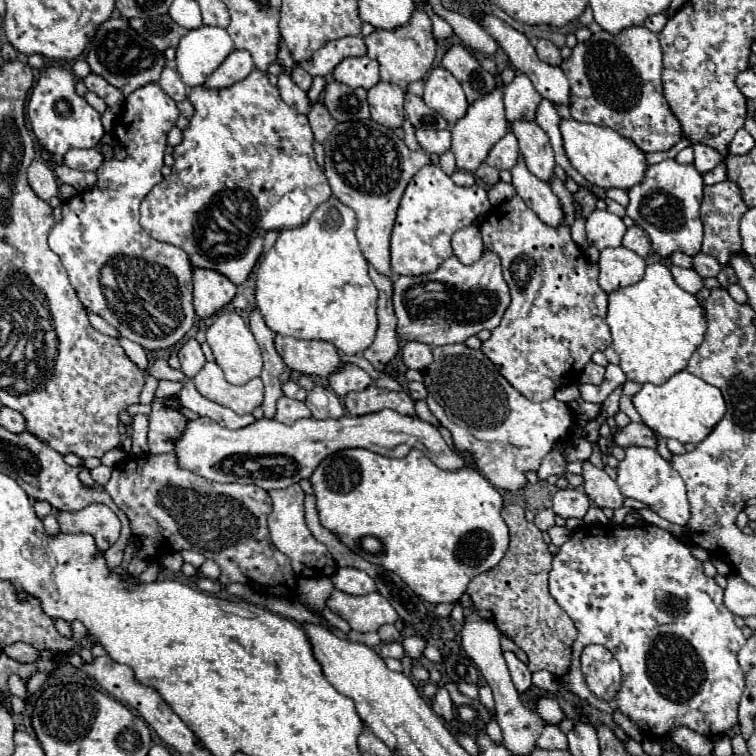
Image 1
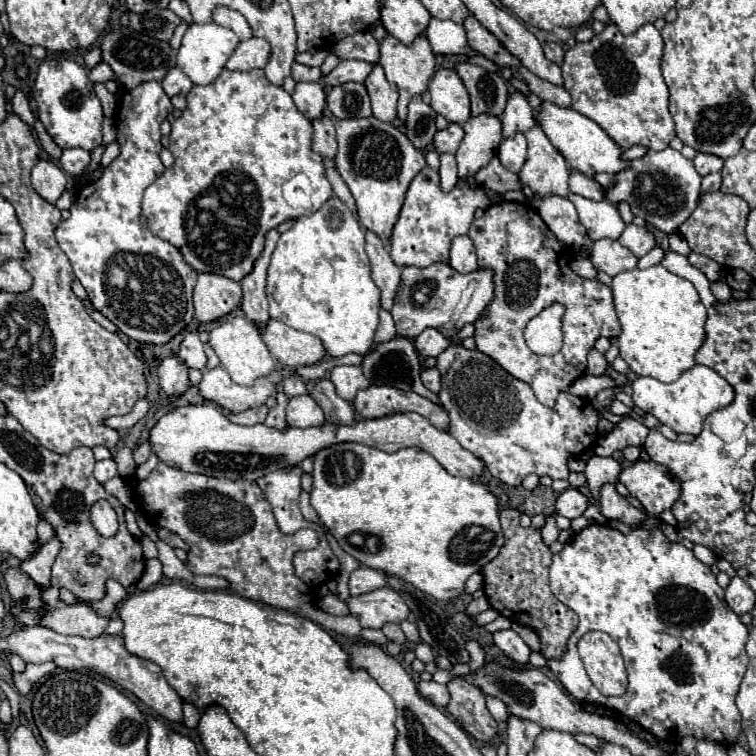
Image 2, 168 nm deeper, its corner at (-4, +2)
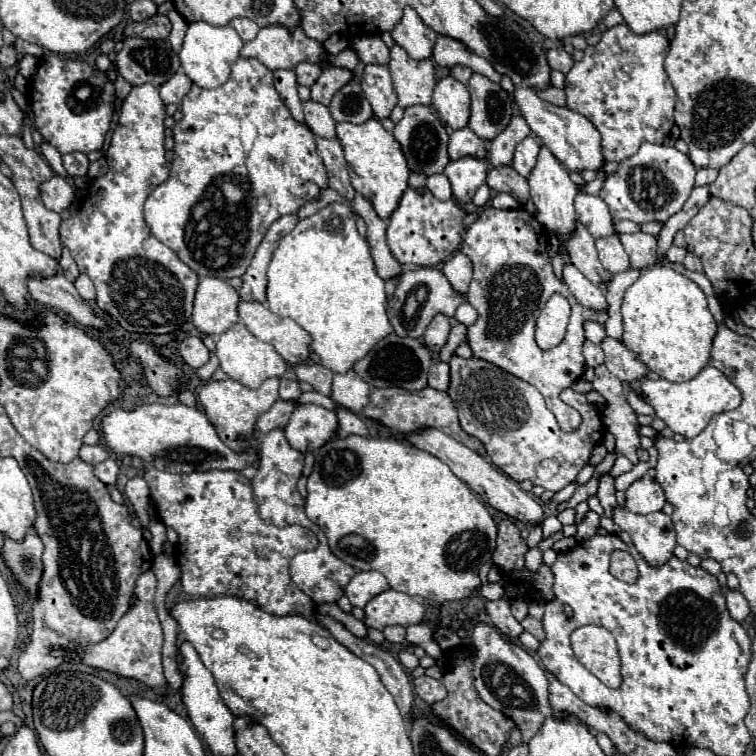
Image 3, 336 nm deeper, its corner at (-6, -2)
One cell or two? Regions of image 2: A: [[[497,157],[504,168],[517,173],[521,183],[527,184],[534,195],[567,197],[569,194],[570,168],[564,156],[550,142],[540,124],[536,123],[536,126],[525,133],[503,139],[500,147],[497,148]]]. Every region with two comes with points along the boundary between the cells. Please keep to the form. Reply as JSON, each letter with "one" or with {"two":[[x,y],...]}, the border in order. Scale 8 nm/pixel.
{"A":{"two":[[524,133],[523,136],[526,140],[525,161],[516,172]]}}

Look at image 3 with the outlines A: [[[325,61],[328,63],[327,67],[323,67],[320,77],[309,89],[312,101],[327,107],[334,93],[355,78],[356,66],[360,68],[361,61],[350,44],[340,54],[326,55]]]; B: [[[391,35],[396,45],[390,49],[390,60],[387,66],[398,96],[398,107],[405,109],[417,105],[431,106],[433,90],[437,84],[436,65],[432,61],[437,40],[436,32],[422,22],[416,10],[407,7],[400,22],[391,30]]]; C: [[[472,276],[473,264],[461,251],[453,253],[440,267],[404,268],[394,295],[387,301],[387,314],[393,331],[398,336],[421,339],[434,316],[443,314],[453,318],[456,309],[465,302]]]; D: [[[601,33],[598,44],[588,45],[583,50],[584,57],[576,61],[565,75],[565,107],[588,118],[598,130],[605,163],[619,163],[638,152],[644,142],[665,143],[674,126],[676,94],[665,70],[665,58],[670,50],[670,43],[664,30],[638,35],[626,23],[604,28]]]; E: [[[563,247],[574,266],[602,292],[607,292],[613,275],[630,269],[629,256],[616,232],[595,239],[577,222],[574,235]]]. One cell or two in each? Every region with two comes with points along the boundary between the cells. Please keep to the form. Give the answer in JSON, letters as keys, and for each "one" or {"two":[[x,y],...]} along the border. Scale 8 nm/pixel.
{"A":{"two":[[328,64],[345,67],[354,72]]},"B":{"two":[[396,45],[399,45],[413,59],[431,59]]},"C":{"two":[[440,267],[440,271],[451,287],[464,295]]},"D":"one","E":{"two":[[595,239],[594,246],[599,261],[613,274]]}}

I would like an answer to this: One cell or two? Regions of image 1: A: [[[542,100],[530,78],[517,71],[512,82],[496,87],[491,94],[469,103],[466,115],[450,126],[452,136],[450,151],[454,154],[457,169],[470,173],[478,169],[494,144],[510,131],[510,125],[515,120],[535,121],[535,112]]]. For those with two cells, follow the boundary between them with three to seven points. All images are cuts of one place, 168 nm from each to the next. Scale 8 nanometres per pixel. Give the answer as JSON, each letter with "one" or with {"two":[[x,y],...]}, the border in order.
{"A":{"two":[[502,86],[500,90],[502,93],[504,116],[509,126]]}}

